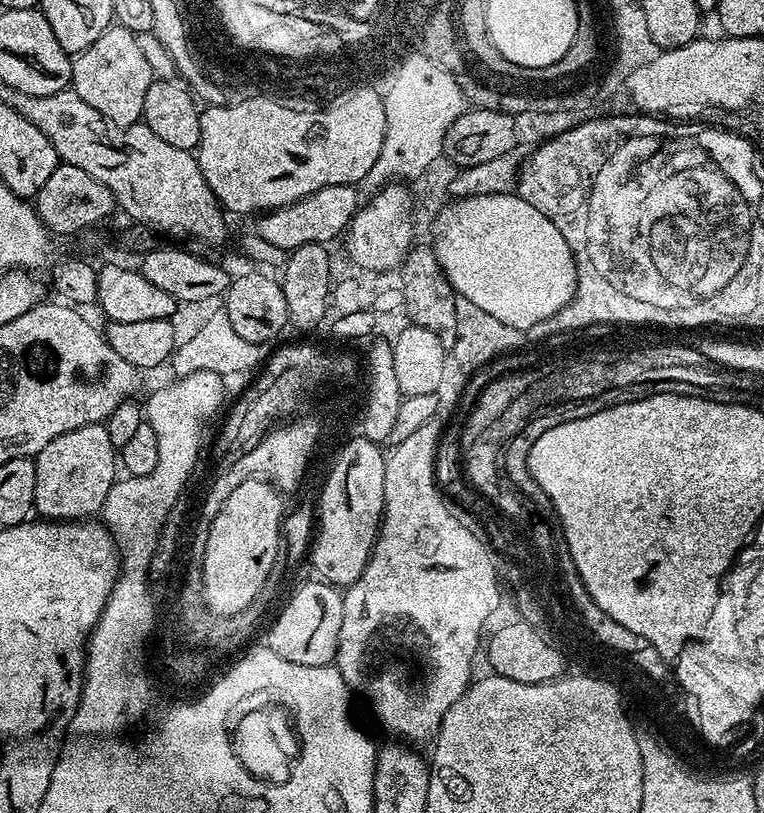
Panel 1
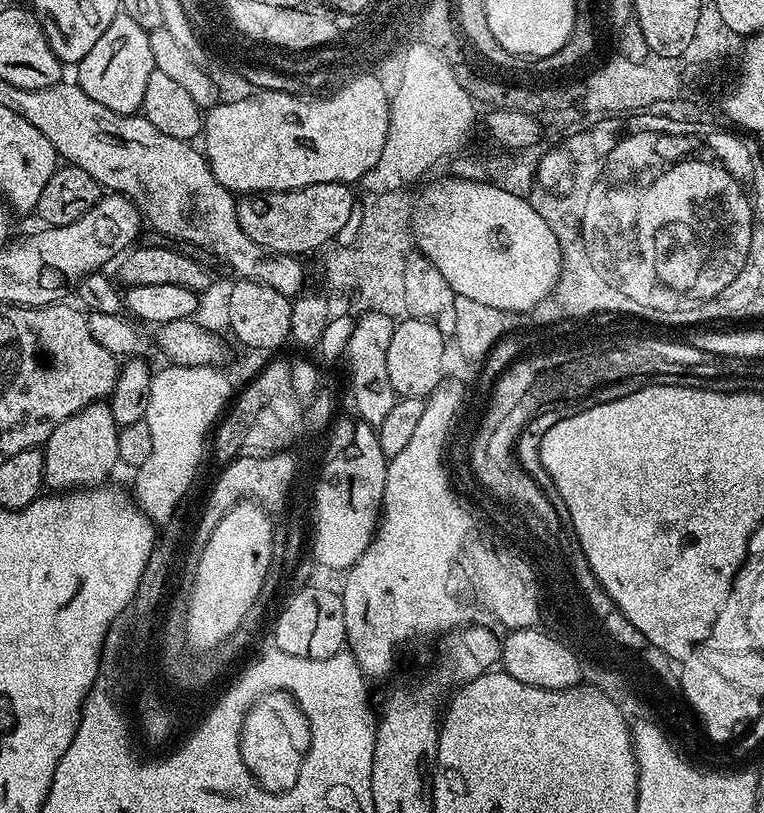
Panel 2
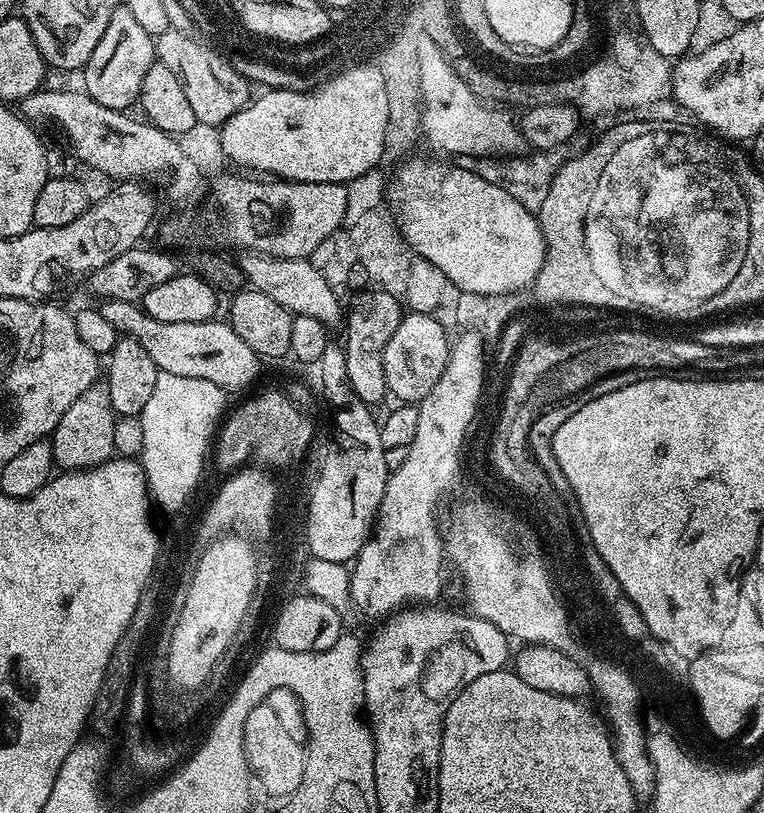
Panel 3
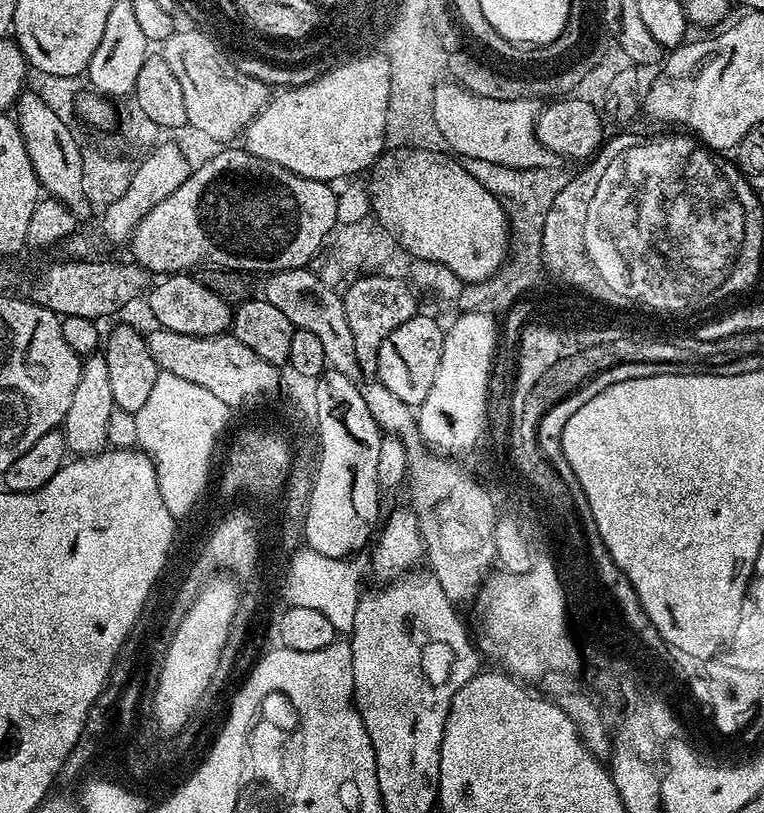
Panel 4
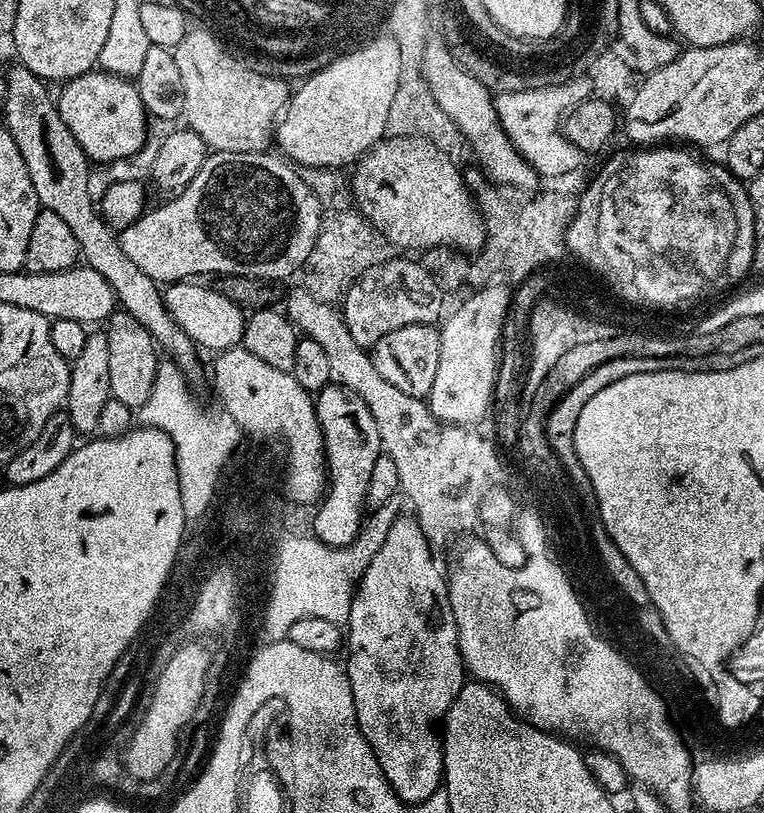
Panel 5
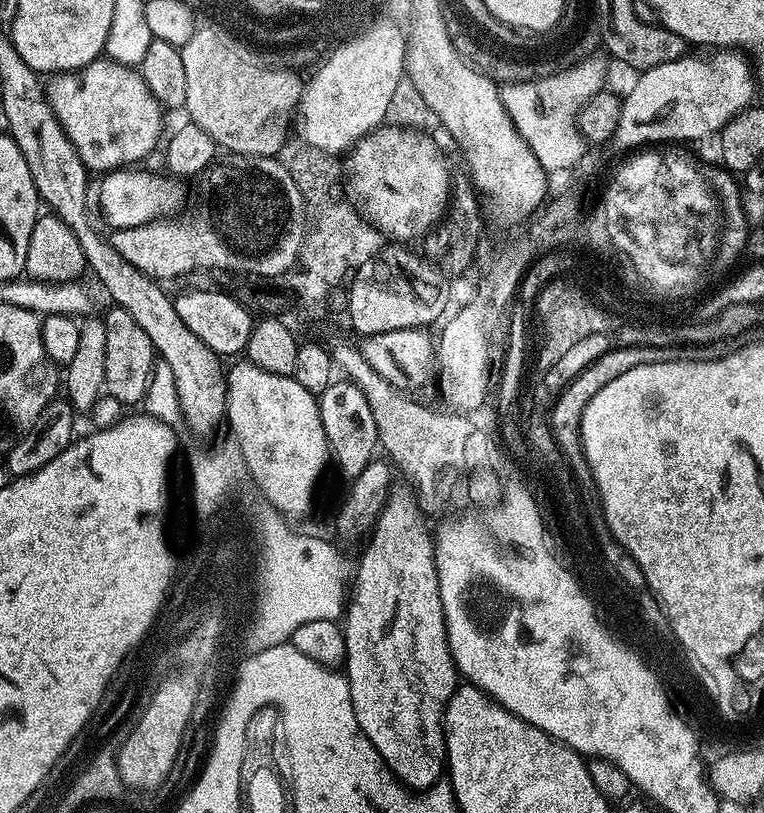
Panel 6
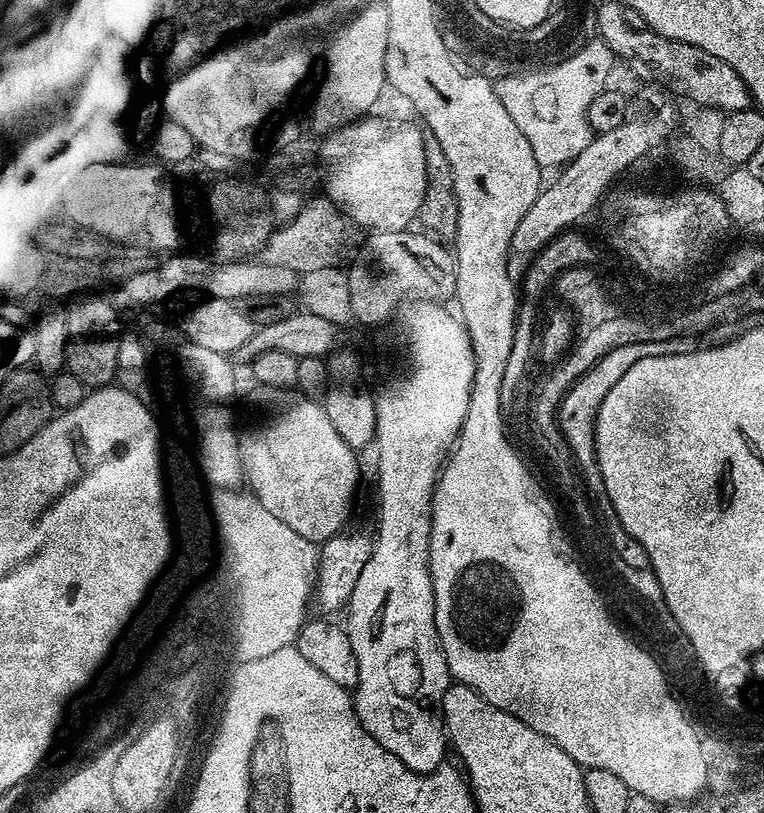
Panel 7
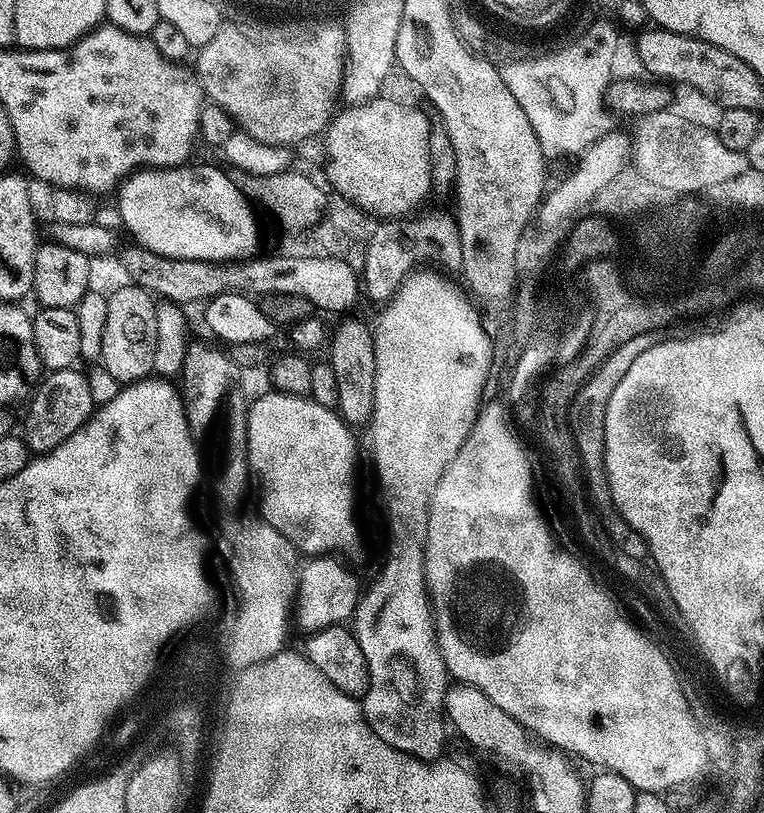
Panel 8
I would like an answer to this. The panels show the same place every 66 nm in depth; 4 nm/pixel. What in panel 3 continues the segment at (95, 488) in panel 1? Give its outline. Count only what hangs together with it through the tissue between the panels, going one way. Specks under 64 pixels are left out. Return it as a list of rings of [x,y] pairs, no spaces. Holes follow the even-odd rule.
[[[94,383],[85,392],[78,394],[78,399],[72,403],[70,410],[66,410],[66,414],[62,414],[50,437],[56,459],[55,467],[60,470],[83,470],[97,468],[113,459],[114,426],[117,419],[107,383]]]

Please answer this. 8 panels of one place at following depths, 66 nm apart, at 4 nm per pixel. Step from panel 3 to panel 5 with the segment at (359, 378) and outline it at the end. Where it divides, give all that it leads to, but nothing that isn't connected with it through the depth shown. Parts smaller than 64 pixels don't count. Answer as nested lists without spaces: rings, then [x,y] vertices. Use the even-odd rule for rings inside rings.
[[[385,259],[355,277],[343,293],[342,311],[354,341],[371,349],[380,338],[391,331],[411,324],[429,324],[432,319],[432,286],[434,277],[420,262]]]

